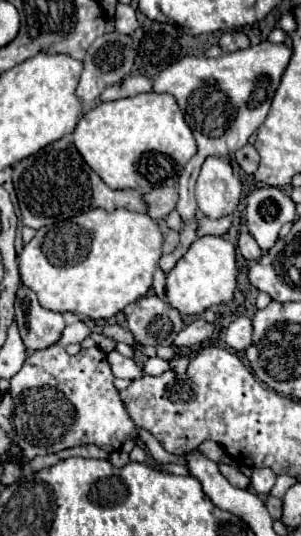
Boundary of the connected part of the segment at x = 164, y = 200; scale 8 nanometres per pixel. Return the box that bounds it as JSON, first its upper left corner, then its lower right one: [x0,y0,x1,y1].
[145,187,177,221]

